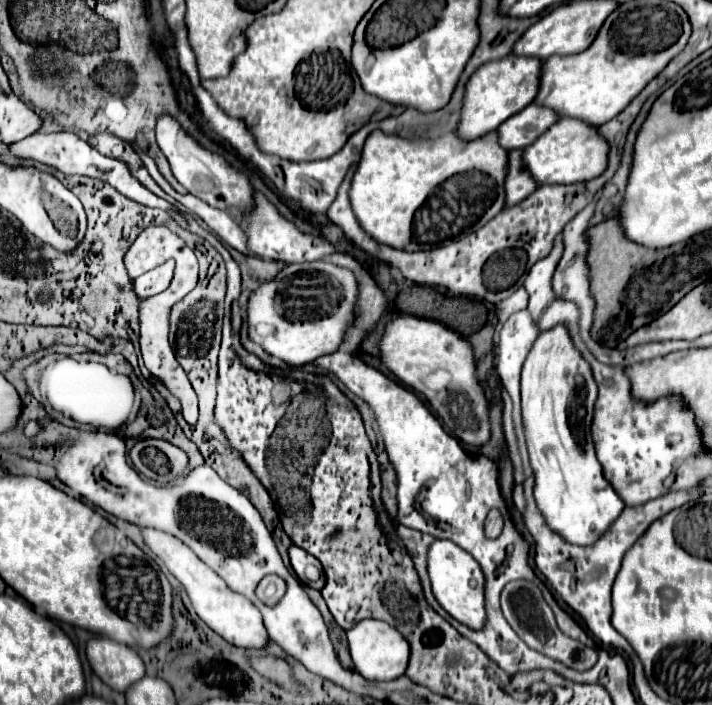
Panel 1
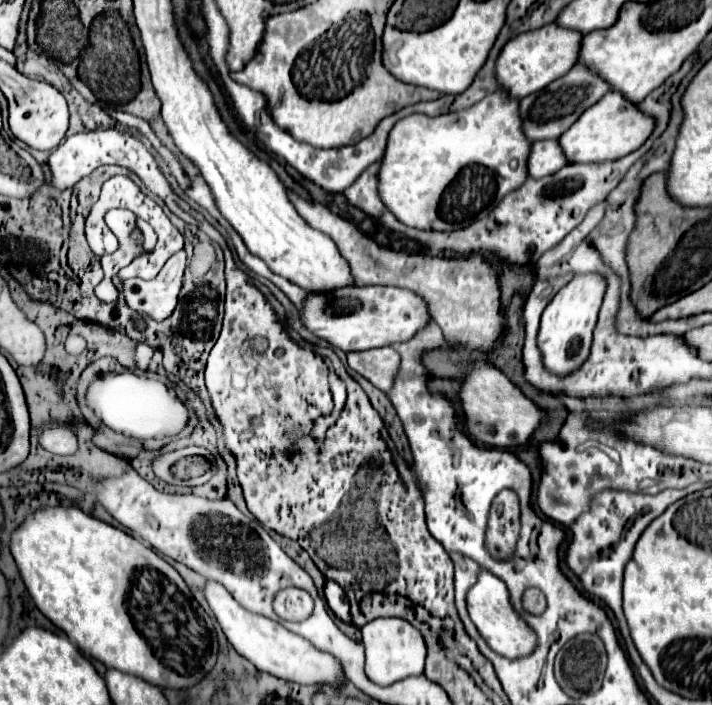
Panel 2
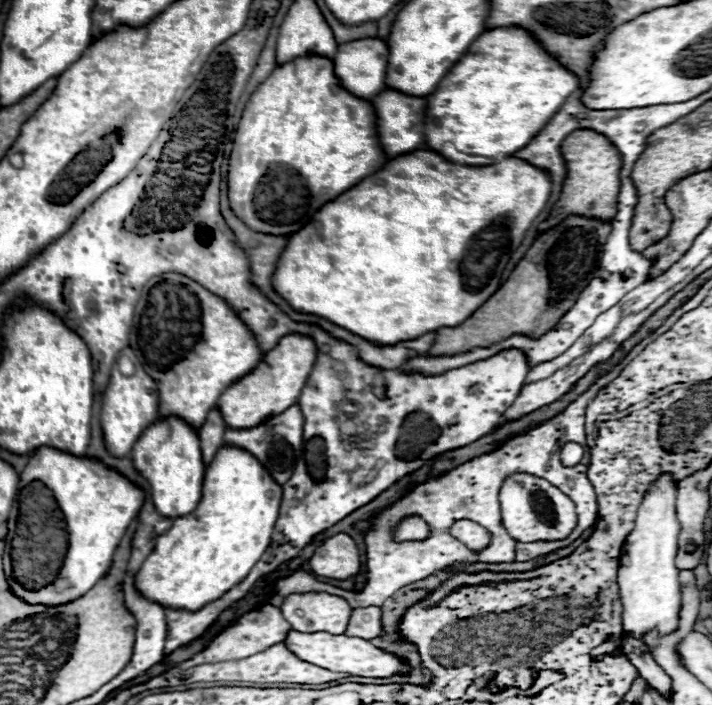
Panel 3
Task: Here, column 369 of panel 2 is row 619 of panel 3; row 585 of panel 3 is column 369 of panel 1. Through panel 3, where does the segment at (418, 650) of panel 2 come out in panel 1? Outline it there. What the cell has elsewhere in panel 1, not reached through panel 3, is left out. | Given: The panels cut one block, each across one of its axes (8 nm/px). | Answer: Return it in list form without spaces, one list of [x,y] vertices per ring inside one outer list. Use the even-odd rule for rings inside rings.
[[[366,618],[366,620],[360,620],[354,628],[350,628],[346,632],[346,636],[348,636],[348,650],[350,650],[350,656],[354,662],[354,670],[360,672],[364,678],[382,682],[382,680],[400,678],[404,674],[408,656],[410,656],[410,646],[404,640],[404,636],[390,624],[386,624],[382,620]]]

